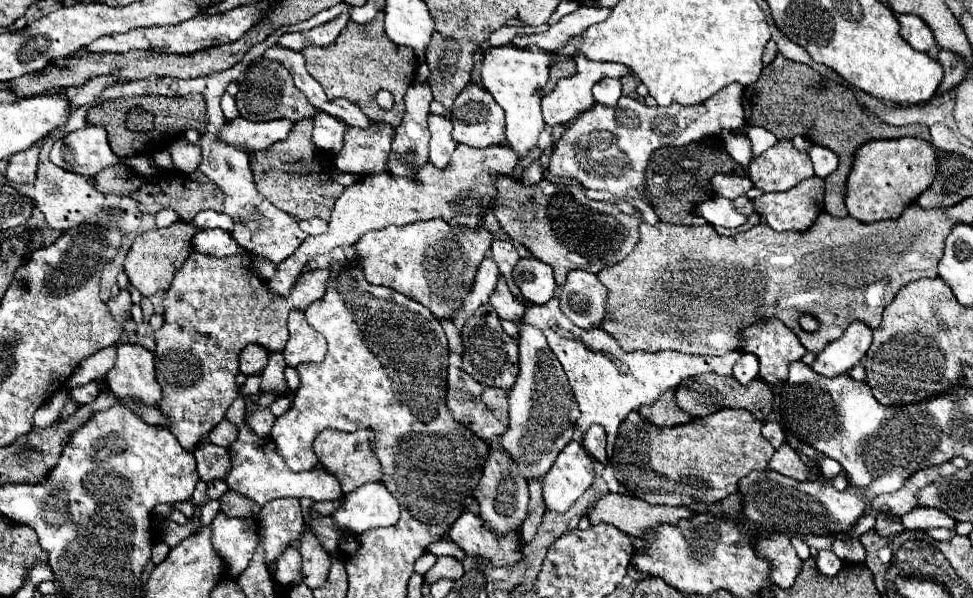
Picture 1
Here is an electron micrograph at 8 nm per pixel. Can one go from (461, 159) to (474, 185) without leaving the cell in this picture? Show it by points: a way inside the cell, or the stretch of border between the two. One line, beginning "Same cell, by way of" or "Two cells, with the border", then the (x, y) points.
Same cell, by way of (464, 173)

